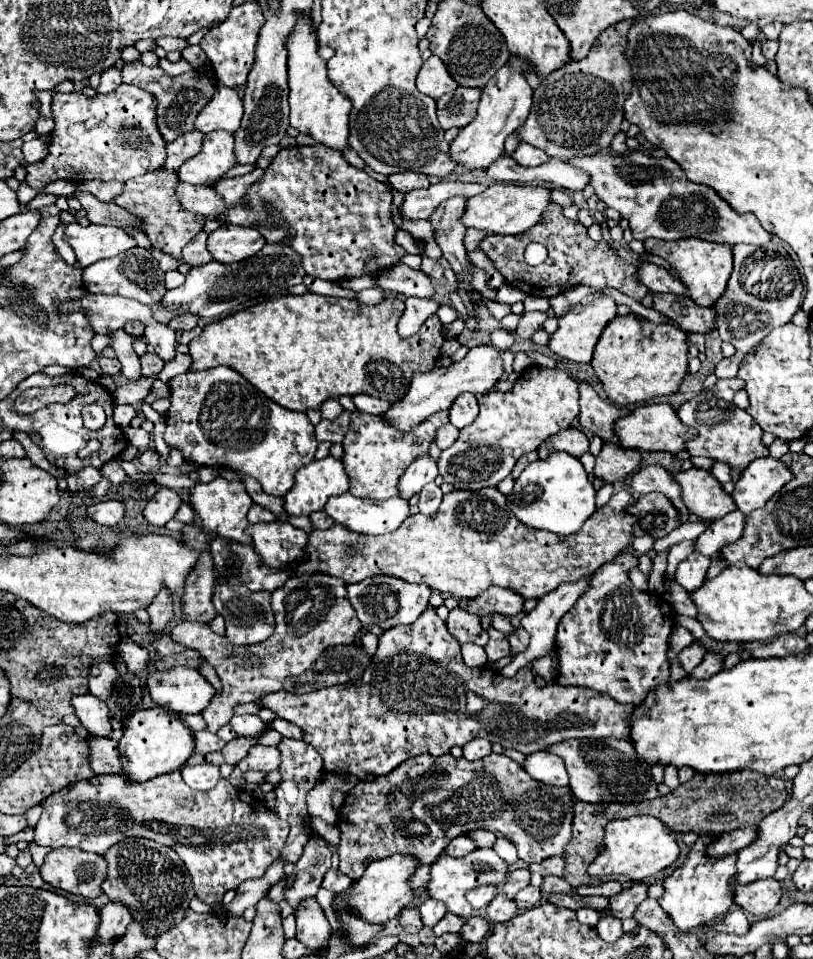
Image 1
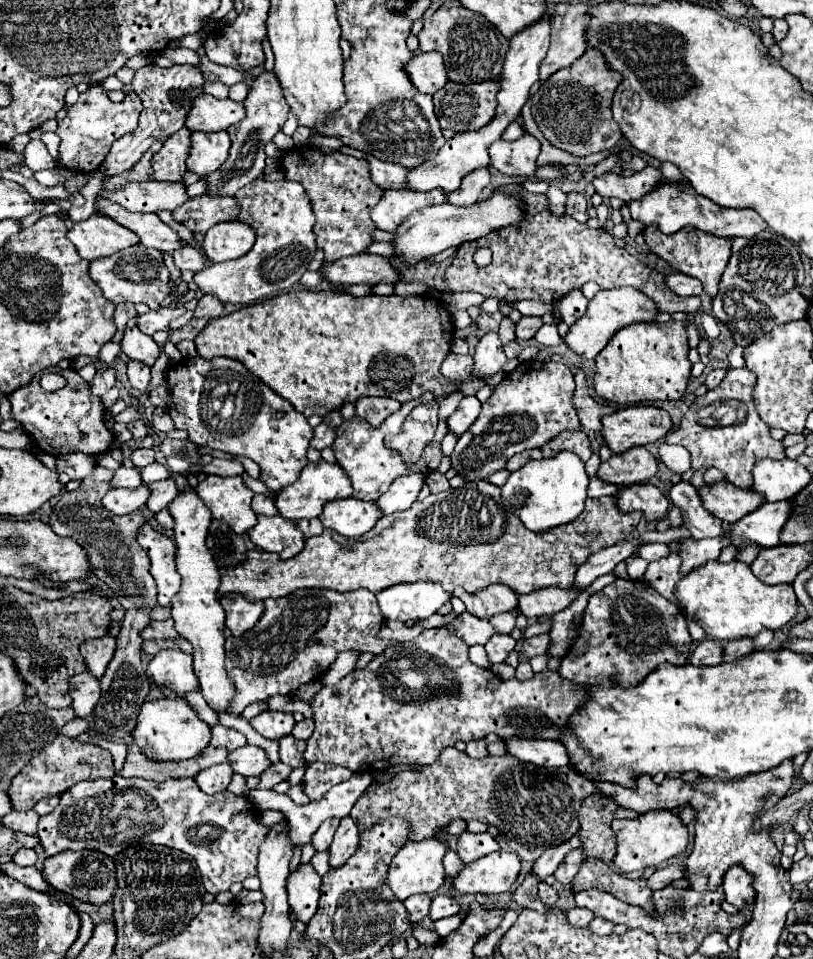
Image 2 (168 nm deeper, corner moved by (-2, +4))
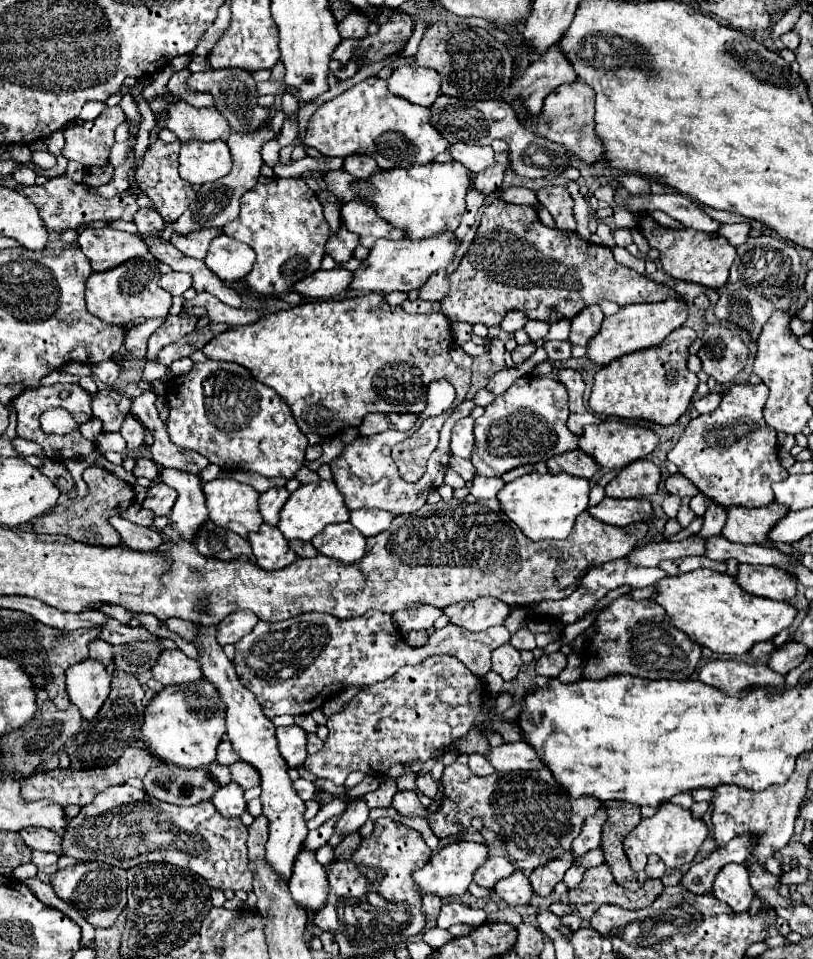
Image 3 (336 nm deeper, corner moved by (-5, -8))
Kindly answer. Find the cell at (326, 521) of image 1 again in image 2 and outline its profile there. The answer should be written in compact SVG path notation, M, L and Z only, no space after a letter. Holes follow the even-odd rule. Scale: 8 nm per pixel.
M316 517L316 519L302 519L302 521L296 521L296 525L302 529L304 537L314 537L314 535L320 535L324 531L324 525L322 521Z

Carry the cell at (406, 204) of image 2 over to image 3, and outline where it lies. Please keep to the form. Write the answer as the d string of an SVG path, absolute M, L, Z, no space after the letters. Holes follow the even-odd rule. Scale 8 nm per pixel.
M351 201L341 207L341 223L347 227L347 231L359 235L359 243L363 247L373 247L377 239L405 237L401 229L393 229L393 225L389 225L387 221L381 221L381 217L373 213L373 207L361 201Z

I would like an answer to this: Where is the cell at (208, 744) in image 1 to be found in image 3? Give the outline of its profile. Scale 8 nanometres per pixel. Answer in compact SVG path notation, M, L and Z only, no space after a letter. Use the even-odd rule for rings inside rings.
M221 741L221 745L217 747L217 763L221 765L231 765L235 763L239 757L237 753L233 753L233 747L231 747L231 741Z

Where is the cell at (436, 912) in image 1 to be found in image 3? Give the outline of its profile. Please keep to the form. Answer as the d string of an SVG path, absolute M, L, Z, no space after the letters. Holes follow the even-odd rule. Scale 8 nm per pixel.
M451 901L451 903L443 903L441 913L437 917L437 927L449 929L455 923L481 925L485 921L487 921L487 913L483 909L473 909L473 907L459 903L459 901Z

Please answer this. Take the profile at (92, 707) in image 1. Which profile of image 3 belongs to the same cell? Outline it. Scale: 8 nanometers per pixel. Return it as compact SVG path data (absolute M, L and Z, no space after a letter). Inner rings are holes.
M85 659L67 669L67 693L85 719L93 719L111 691L113 673L97 659Z

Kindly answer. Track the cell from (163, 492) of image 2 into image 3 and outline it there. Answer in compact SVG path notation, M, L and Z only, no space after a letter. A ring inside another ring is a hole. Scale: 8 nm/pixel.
M157 481L155 485L151 485L147 489L147 497L145 501L141 503L145 509L153 511L155 515L169 515L173 505L175 505L175 499L177 499L177 491L161 481Z

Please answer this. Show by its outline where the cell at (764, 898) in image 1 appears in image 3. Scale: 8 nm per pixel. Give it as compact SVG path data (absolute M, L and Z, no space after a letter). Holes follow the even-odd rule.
M729 863L725 865L715 881L713 881L713 897L727 903L735 913L743 913L749 909L753 899L753 889L749 885L749 875L743 865Z

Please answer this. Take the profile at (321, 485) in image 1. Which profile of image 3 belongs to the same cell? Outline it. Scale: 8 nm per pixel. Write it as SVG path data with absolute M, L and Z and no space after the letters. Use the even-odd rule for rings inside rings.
M317 481L309 485L301 485L297 491L291 493L287 503L279 513L277 529L283 533L287 541L311 541L317 533L321 533L329 523L345 523L349 521L349 509L343 503L343 497L333 481Z

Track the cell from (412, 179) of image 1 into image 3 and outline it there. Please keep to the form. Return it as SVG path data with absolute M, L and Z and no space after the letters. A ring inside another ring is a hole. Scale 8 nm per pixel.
M347 155L343 161L343 169L351 173L355 179L371 177L375 171L379 171L379 165L369 155Z

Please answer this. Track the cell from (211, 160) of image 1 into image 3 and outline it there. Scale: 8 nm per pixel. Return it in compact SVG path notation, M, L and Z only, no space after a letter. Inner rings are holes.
M183 141L179 153L179 175L189 181L203 185L229 173L231 155L225 141Z

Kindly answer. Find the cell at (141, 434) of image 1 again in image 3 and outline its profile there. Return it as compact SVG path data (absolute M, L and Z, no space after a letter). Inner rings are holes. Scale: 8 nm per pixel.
M129 415L125 419L125 423L123 423L119 433L127 441L127 449L139 449L145 443L145 429L143 429L143 425L133 415Z

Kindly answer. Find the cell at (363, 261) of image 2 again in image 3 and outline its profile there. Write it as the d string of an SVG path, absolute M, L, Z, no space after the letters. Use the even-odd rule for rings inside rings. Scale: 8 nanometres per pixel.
M339 267L331 271L319 269L317 273L311 273L309 277L303 277L301 281L297 281L293 285L293 291L311 299L335 299L349 289L351 275L353 275L351 271L339 269Z

